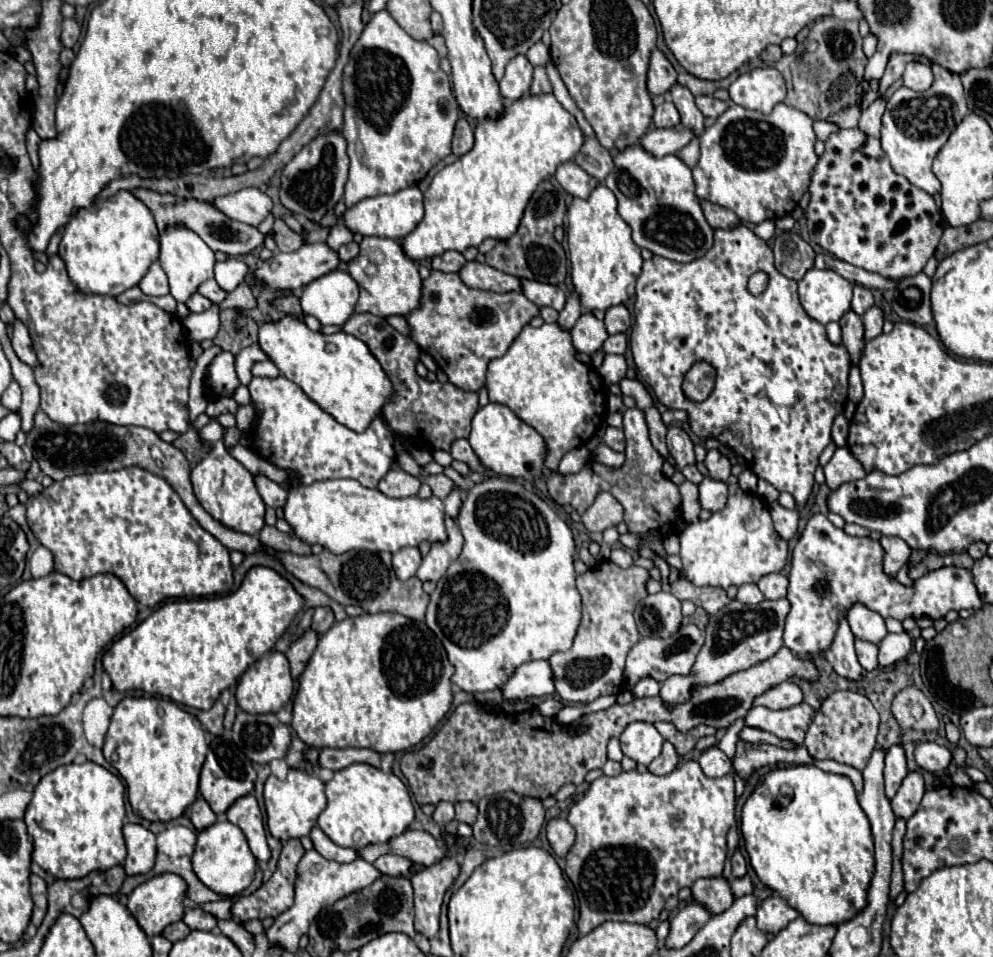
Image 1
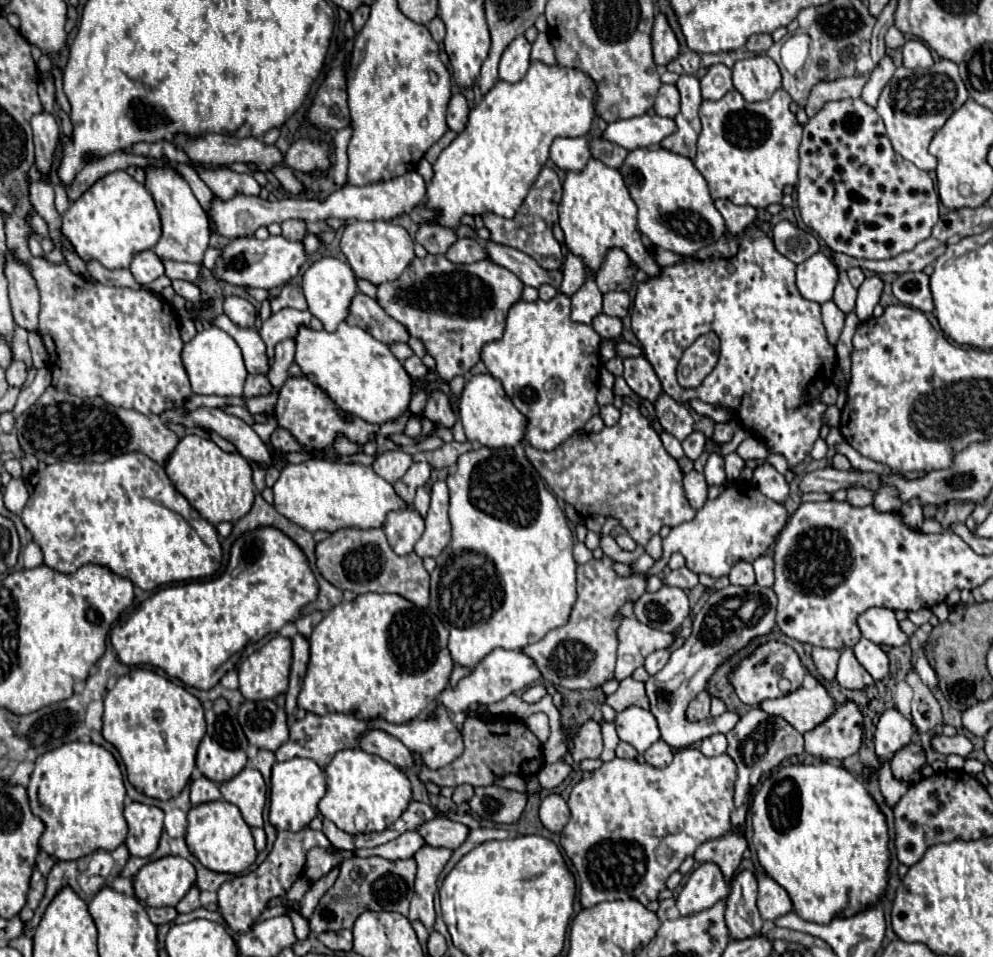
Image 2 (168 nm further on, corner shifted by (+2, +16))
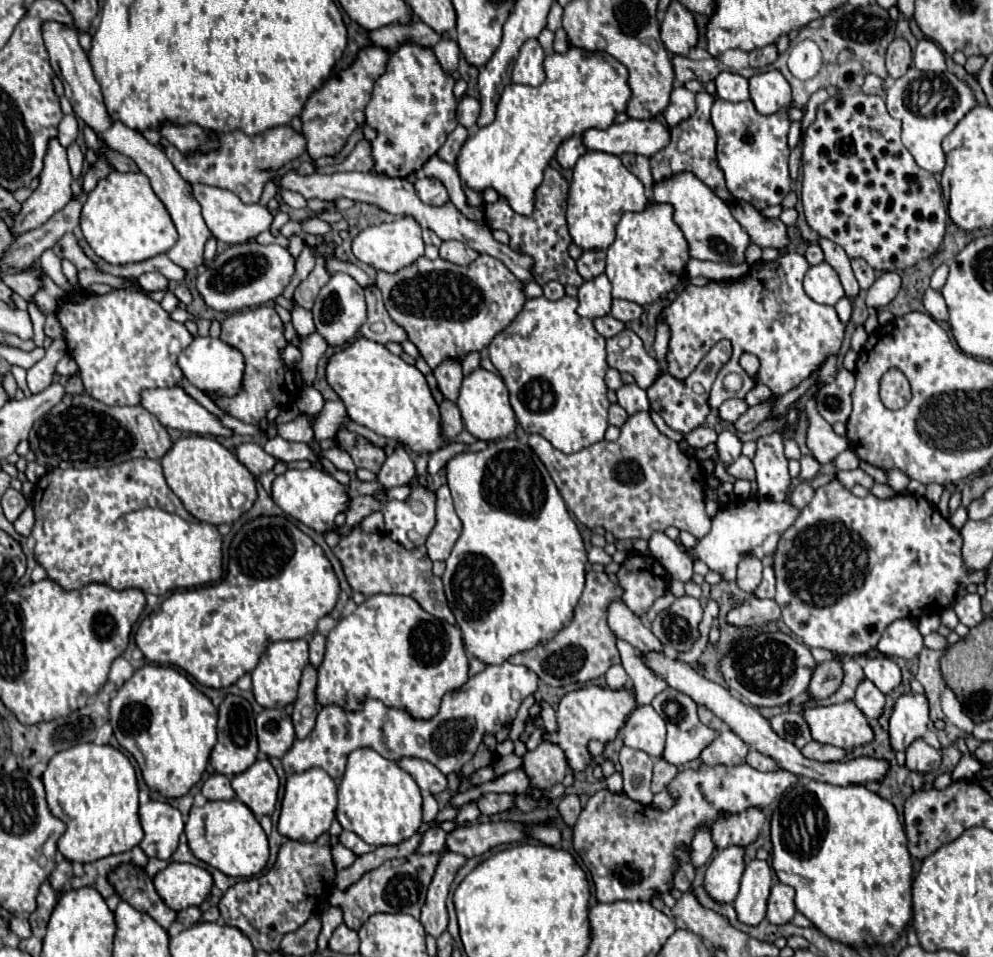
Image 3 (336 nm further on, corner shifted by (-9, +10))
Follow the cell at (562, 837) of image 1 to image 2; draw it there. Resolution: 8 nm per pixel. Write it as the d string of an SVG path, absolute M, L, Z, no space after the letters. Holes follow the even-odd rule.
M559 794L545 796L541 802L541 808L539 808L539 818L547 830L561 832L569 820L567 802Z

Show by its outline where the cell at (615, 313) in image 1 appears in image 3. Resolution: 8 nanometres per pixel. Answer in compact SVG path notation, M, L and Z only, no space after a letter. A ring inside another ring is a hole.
M614 300L612 302L612 312L610 312L616 320L628 324L632 320L638 320L642 316L642 306L628 302L628 300Z

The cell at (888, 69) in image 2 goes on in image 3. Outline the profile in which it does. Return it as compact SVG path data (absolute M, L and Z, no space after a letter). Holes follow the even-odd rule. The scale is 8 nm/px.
M894 40L890 42L886 50L886 72L892 80L906 74L906 70L912 64L912 50L906 40Z

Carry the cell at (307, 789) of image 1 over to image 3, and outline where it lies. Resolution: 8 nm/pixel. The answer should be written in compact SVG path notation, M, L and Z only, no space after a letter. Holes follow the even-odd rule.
M310 768L300 774L290 774L286 780L282 812L278 820L280 834L298 842L314 842L320 834L328 832L336 810L336 790L338 788L334 780L322 768Z

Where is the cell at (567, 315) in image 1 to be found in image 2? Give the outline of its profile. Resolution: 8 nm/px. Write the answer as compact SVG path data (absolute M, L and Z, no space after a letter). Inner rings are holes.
M569 252L565 256L565 264L563 264L563 284L561 284L559 290L563 294L567 294L567 296L573 296L581 288L581 284L587 278L591 278L591 276L593 276L591 268L587 268L579 256L575 256L575 254Z

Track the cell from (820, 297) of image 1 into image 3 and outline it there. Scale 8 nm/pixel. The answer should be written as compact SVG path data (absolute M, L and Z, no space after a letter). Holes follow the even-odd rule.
M826 262L810 266L804 278L804 290L814 302L828 306L834 306L844 296L838 274L834 274L834 268Z

